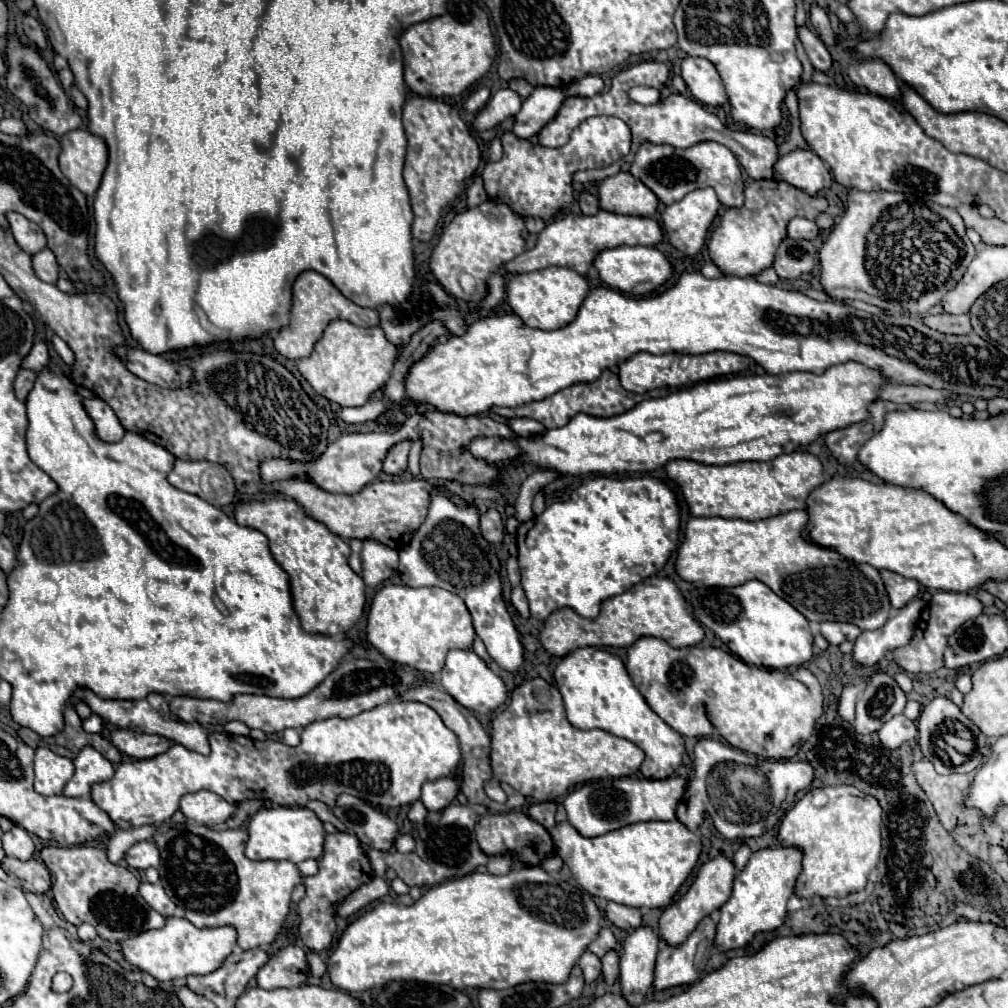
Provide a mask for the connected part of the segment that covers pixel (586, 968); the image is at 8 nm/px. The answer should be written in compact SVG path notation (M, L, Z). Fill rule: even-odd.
M586 950L586 952L580 956L578 966L582 968L586 982L598 980L598 976L600 976L600 972L602 972L602 962L600 962L600 958L598 958L596 954L592 954L590 950Z

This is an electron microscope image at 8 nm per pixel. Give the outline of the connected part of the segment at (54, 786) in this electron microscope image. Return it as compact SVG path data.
M36 748L34 756L34 788L44 794L62 794L64 784L74 774L74 764L68 758L62 758L48 748Z

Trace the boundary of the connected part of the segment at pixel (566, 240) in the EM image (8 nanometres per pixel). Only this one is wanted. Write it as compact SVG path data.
M600 210L594 216L566 212L564 216L560 216L554 222L550 222L538 234L538 242L534 244L534 248L522 252L514 260L502 264L498 272L500 274L518 274L518 272L542 270L546 266L566 266L566 268L572 268L578 274L586 276L586 272L590 270L594 258L602 250L616 248L616 246L638 246L638 244L654 246L660 240L662 240L662 230L660 230L658 222L652 220L652 218L620 216L620 214L612 214L612 212L606 212L606 210Z

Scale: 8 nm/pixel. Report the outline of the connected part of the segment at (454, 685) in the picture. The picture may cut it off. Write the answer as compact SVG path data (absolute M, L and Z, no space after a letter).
M470 648L468 650L450 650L448 652L446 666L442 668L442 674L440 674L440 684L462 706L466 706L468 710L480 712L480 714L496 710L498 706L502 706L506 702L506 696L508 696L508 690L506 690L506 684L502 682L502 678L498 674L494 674L488 668L488 664Z

